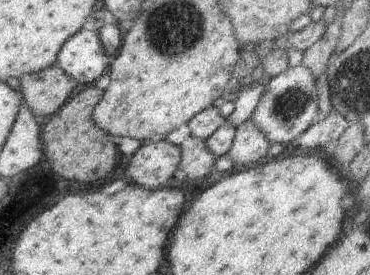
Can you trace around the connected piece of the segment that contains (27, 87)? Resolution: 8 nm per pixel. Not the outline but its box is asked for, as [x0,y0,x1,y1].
[19,64,78,118]

